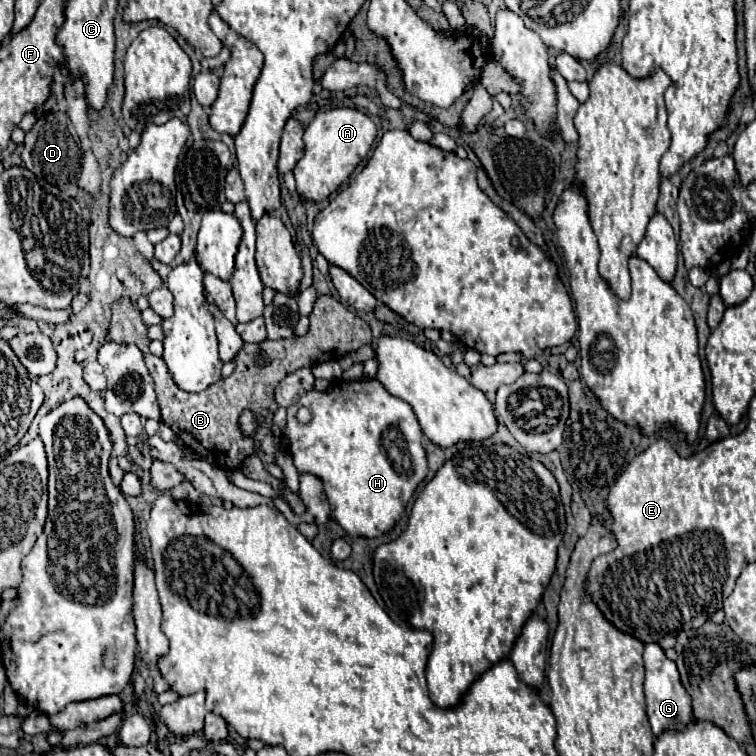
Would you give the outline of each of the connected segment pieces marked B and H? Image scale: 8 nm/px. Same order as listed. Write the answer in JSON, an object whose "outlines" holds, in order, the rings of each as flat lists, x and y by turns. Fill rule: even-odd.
{"outlines":[[[320,296,310,314,310,330,306,336,284,338,284,340,264,340,262,344,244,344,236,360,236,370,228,378,218,380,216,384,208,386,204,392,198,392,198,394,180,390,172,382,164,360,150,354,146,326,140,320,140,312,126,298,116,300,112,306,110,338,118,344,136,344,142,350,144,362,148,364,148,370,152,372,152,378,154,378,162,422,174,430,180,442,190,446,210,464,236,470,242,464,242,460,254,452,252,438,240,436,240,430,236,428,238,414,244,408,252,408,258,420,262,422,266,412,258,412,258,410,266,410,270,406,270,402,274,400,274,390,286,374,292,374,298,368,310,368,318,362,338,360,346,354,346,348,348,352,356,352,358,348,372,342,372,332,370,332,368,322,364,322,358,314,342,306,334,296]],[[362,378,354,382,338,382,328,392,310,390,296,404,288,408,288,420,284,436,290,440,288,450,294,466,300,474,308,472,318,476,328,496,332,518,350,534,376,538,388,532,402,516,408,500,428,472,426,452,422,448,422,430,414,410,400,398,388,394,384,386,374,378],[300,406,314,410,314,422,300,426,296,422,296,410]]]}

